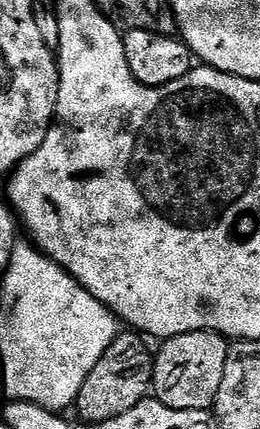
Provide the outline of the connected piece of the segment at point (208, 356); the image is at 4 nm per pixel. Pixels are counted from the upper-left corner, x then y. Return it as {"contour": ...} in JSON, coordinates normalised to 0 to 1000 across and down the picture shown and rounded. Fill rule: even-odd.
{"contour":[[[815,769],[715,774],[700,783],[669,783],[627,800],[631,807],[592,825],[585,846],[585,909],[638,951],[688,956],[815,956],[831,942],[838,904],[854,904],[854,876],[869,876],[869,839],[885,814],[881,790],[854,779],[827,779]]]}

